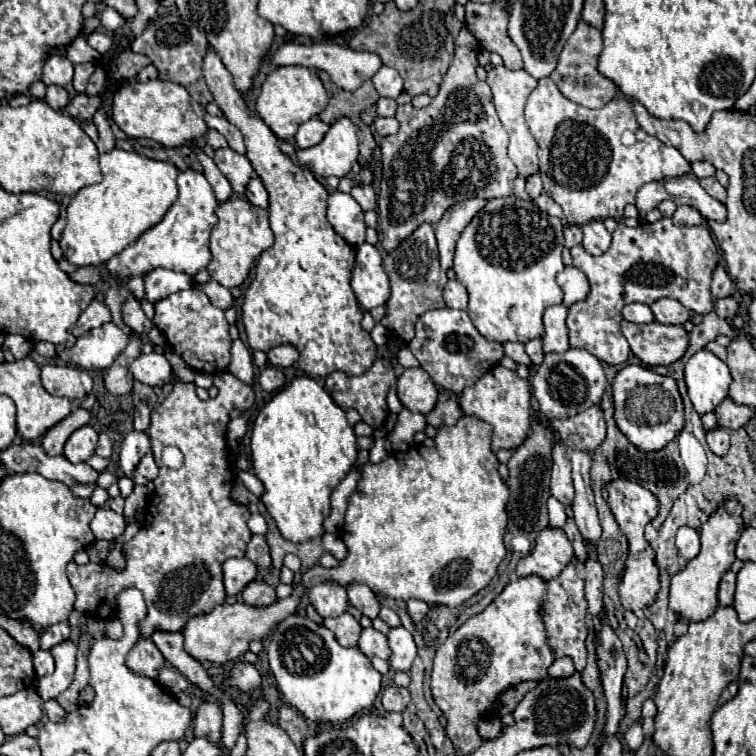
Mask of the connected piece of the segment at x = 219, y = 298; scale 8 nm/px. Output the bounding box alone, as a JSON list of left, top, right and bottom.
[201,280,233,310]

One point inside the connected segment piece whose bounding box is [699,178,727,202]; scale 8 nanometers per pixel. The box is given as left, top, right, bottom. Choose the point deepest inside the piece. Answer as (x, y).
(712, 187)

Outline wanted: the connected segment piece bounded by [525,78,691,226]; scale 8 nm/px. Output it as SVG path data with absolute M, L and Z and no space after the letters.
M543 78L527 100L525 118L533 138L539 144L539 170L543 188L563 208L569 224L583 226L591 220L605 218L619 220L623 216L623 208L627 204L635 204L635 196L643 184L657 178L663 180L691 172L691 164L679 154L677 148L665 146L637 124L633 106L625 98L613 98L603 108L591 110L567 100L551 78Z

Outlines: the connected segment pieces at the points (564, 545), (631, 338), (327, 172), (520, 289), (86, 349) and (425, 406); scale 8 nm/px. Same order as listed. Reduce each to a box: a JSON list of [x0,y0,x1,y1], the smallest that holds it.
[[515,528,573,582],[621,320,689,366],[297,116,357,178],[453,196,565,344],[61,322,129,370],[397,368,437,414]]

